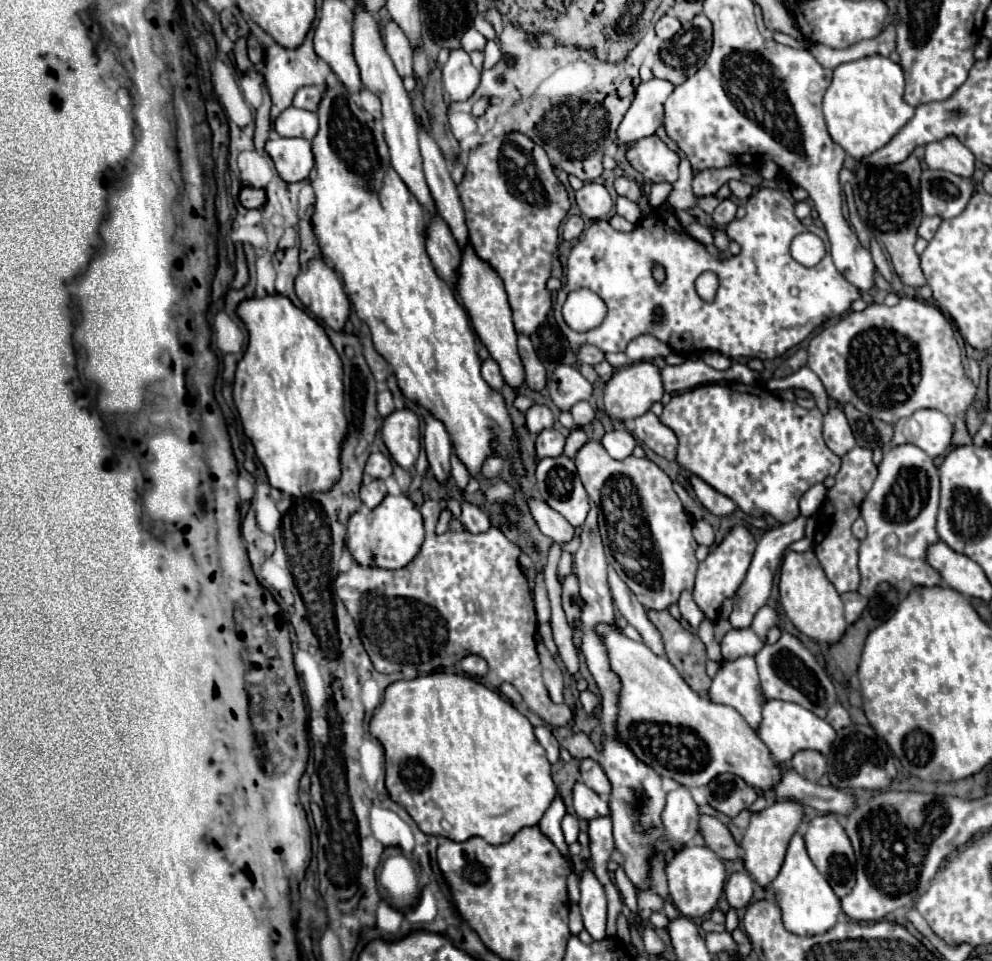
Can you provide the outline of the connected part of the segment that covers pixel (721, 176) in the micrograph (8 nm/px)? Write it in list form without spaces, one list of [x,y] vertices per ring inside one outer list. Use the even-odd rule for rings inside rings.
[[[737,166],[701,170],[701,172],[697,172],[695,178],[693,178],[693,192],[695,192],[697,196],[711,196],[711,194],[715,194],[725,182],[729,182],[731,178],[735,178],[735,180],[741,178],[741,170],[739,170]]]

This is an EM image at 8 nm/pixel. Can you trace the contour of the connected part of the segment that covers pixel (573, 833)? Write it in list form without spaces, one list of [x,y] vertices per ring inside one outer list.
[[[567,814],[567,816],[563,818],[561,826],[563,826],[565,842],[567,842],[567,844],[577,842],[577,836],[579,836],[579,822],[577,822],[577,818],[575,818],[575,816],[571,816],[571,814]]]

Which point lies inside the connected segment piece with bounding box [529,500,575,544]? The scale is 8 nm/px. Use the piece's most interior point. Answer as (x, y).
(551, 523)

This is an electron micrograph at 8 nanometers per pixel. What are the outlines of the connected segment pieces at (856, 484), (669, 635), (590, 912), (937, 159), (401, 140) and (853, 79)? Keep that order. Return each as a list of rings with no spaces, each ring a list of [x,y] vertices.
[[[855,446],[851,452],[847,452],[841,458],[841,470],[835,476],[835,486],[827,492],[827,500],[817,512],[819,526],[827,528],[825,536],[815,536],[815,556],[819,558],[819,564],[829,578],[829,582],[835,586],[839,594],[845,592],[857,592],[861,576],[859,576],[859,540],[851,534],[851,524],[859,518],[859,506],[865,498],[865,494],[871,490],[875,478],[877,478],[877,466],[871,460],[869,448]]]
[[[667,610],[663,612],[649,612],[649,620],[653,626],[661,632],[665,642],[665,652],[671,664],[679,670],[683,680],[695,690],[695,692],[707,692],[711,686],[711,678],[705,672],[705,646],[703,642],[685,630]]]
[[[585,870],[581,876],[581,900],[579,900],[581,916],[585,930],[591,934],[593,940],[605,938],[607,926],[607,900],[605,890],[597,876],[591,870]]]
[[[955,136],[929,142],[925,146],[925,164],[931,170],[947,170],[965,178],[971,178],[975,170],[973,154]]]
[[[357,8],[355,10],[355,22],[353,22],[353,52],[355,52],[355,60],[357,66],[361,70],[361,80],[363,86],[369,88],[373,94],[379,96],[381,100],[381,110],[383,110],[383,128],[385,128],[385,142],[389,146],[389,154],[391,154],[391,164],[397,170],[397,174],[401,176],[401,180],[407,184],[407,188],[415,194],[415,198],[421,202],[421,206],[427,208],[427,212],[435,212],[435,202],[433,196],[429,192],[429,186],[425,182],[423,176],[423,168],[421,168],[421,154],[419,154],[419,144],[417,144],[417,134],[419,134],[419,124],[415,120],[415,112],[409,100],[407,90],[403,88],[401,76],[397,74],[389,54],[385,52],[385,44],[379,32],[379,24],[375,22],[375,18],[365,10],[365,8]]]
[[[867,56],[837,66],[833,72],[833,82],[823,98],[823,114],[829,136],[853,158],[865,158],[873,154],[875,150],[885,146],[901,130],[901,126],[905,126],[905,122],[909,122],[909,118],[913,118],[915,114],[915,108],[903,100],[903,88],[905,88],[905,80],[901,66],[885,56]]]

